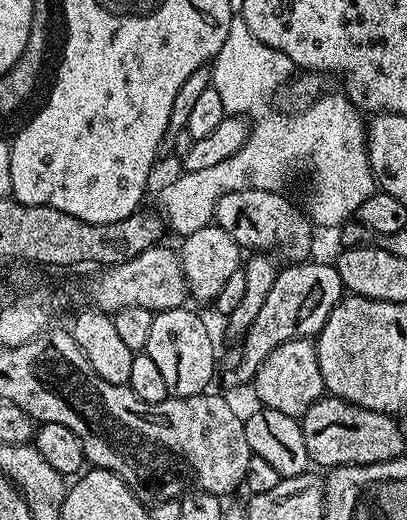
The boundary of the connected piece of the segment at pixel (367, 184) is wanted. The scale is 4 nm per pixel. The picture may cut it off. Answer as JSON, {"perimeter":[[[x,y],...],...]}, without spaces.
{"perimeter":[[[242,17],[232,18],[229,37],[225,37],[225,45],[221,45],[221,49],[210,64],[210,69],[211,86],[215,87],[217,94],[221,96],[221,102],[225,105],[228,116],[260,115],[256,117],[255,124],[253,122],[250,124],[247,140],[243,142],[237,154],[221,161],[221,165],[212,165],[210,169],[183,171],[172,183],[167,183],[160,189],[159,207],[163,210],[168,225],[176,231],[176,236],[192,235],[197,233],[197,229],[208,226],[215,218],[217,201],[221,201],[225,193],[237,193],[241,189],[279,191],[282,183],[302,167],[311,170],[311,192],[307,195],[305,211],[316,228],[342,227],[358,212],[360,205],[375,194],[377,184],[367,156],[365,119],[359,108],[348,101],[346,94],[324,93],[314,103],[308,104],[302,113],[291,113],[295,115],[278,115],[275,111],[263,111],[267,107],[267,102],[278,91],[280,94],[281,88],[292,78],[293,64],[289,61],[289,57],[285,57],[285,53],[277,53],[277,49],[269,49],[269,45],[257,41],[257,37],[249,33]]]}

